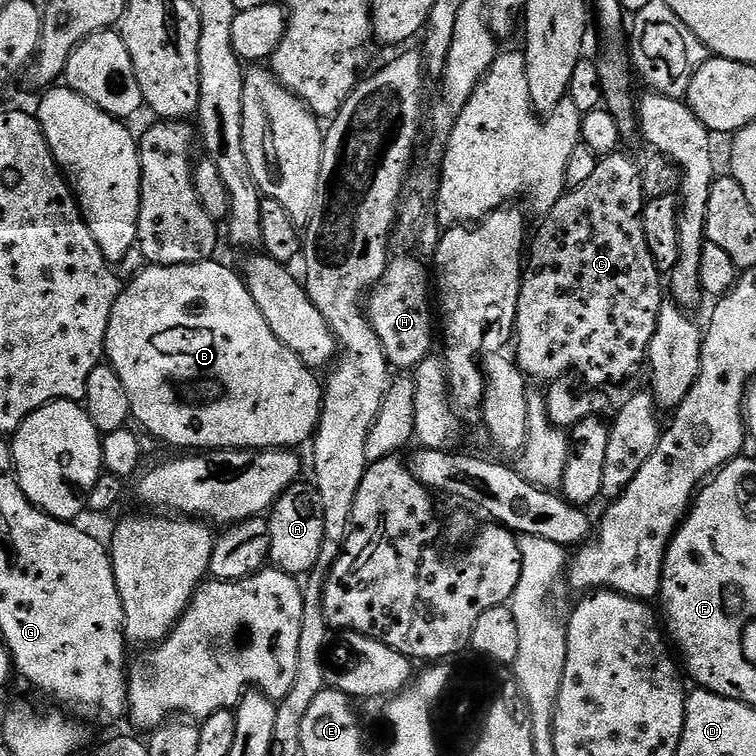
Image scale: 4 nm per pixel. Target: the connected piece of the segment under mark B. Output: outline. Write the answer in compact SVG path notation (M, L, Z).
M219 259L202 260L198 264L175 264L174 266L155 266L145 267L143 272L139 272L137 276L133 276L131 280L123 285L122 291L118 299L114 302L114 310L110 314L110 326L106 330L106 342L104 350L106 353L107 363L112 365L113 370L118 374L118 378L122 378L122 386L126 386L126 394L130 398L130 406L132 407L131 419L137 420L150 435L156 440L161 440L164 444L173 444L176 448L184 448L180 450L259 450L262 448L283 448L285 450L299 449L299 444L307 445L312 437L316 434L316 427L320 424L320 415L322 414L322 406L324 405L324 384L322 383L313 369L307 368L298 358L298 354L294 354L286 346L282 346L282 342L278 342L278 338L274 338L274 330L270 330L270 326L266 326L266 318L262 318L262 310L258 310L258 306L254 306L254 298L250 298L250 290L248 285L244 283L239 271L231 272L224 264L219 264Z

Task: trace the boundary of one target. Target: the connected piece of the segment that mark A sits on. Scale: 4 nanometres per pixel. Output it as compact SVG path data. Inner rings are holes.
M297 482L290 485L276 499L266 516L270 530L268 558L271 567L297 578L307 577L315 570L324 537L322 498L318 494L315 483L304 483Z

